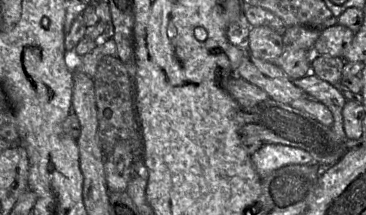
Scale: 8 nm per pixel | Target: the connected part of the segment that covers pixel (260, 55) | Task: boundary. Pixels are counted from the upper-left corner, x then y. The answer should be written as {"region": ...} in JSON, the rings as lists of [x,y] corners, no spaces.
{"region":[[[252,26],[244,47],[254,57],[279,66],[283,46],[283,35],[267,26]]]}

